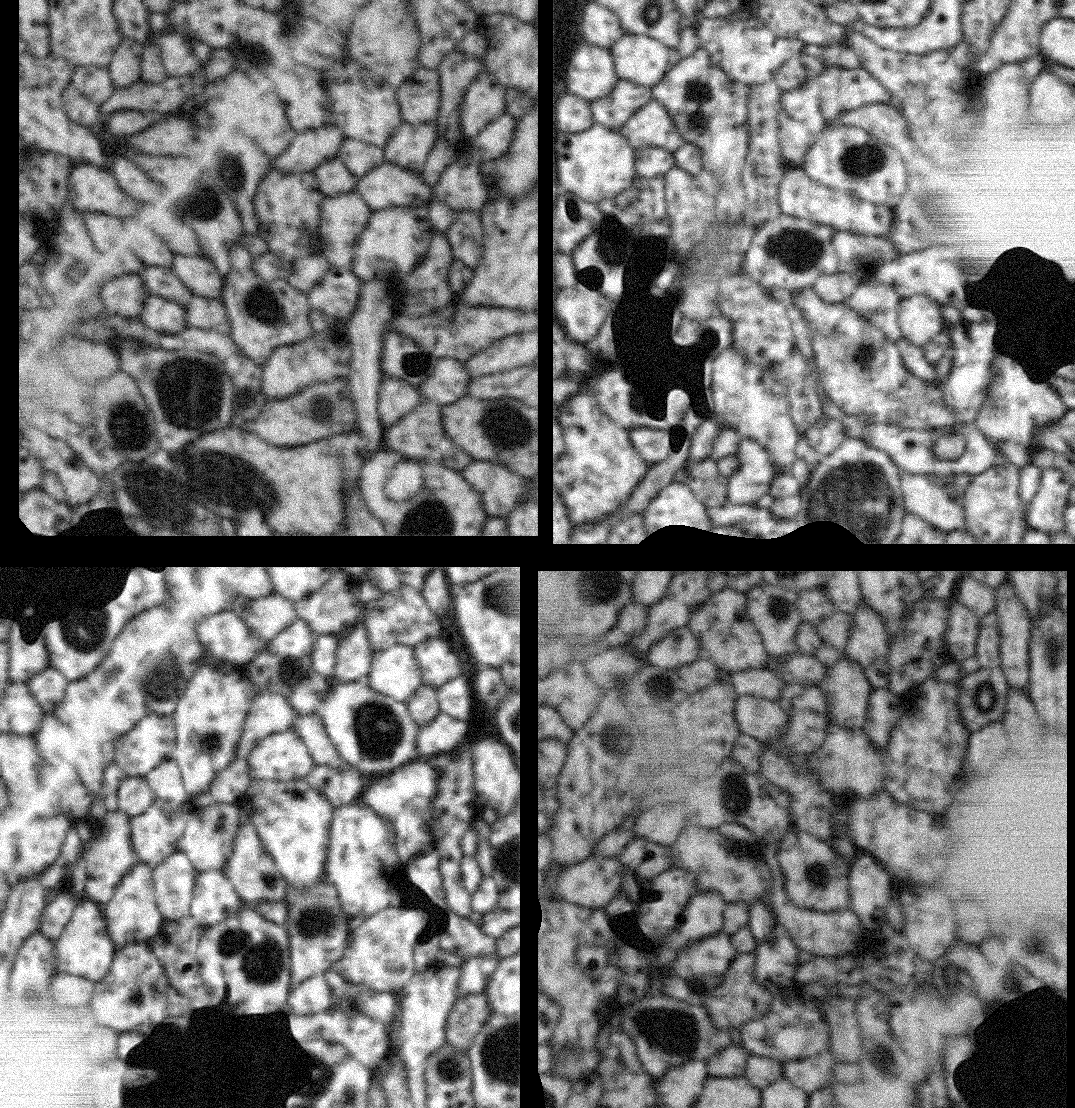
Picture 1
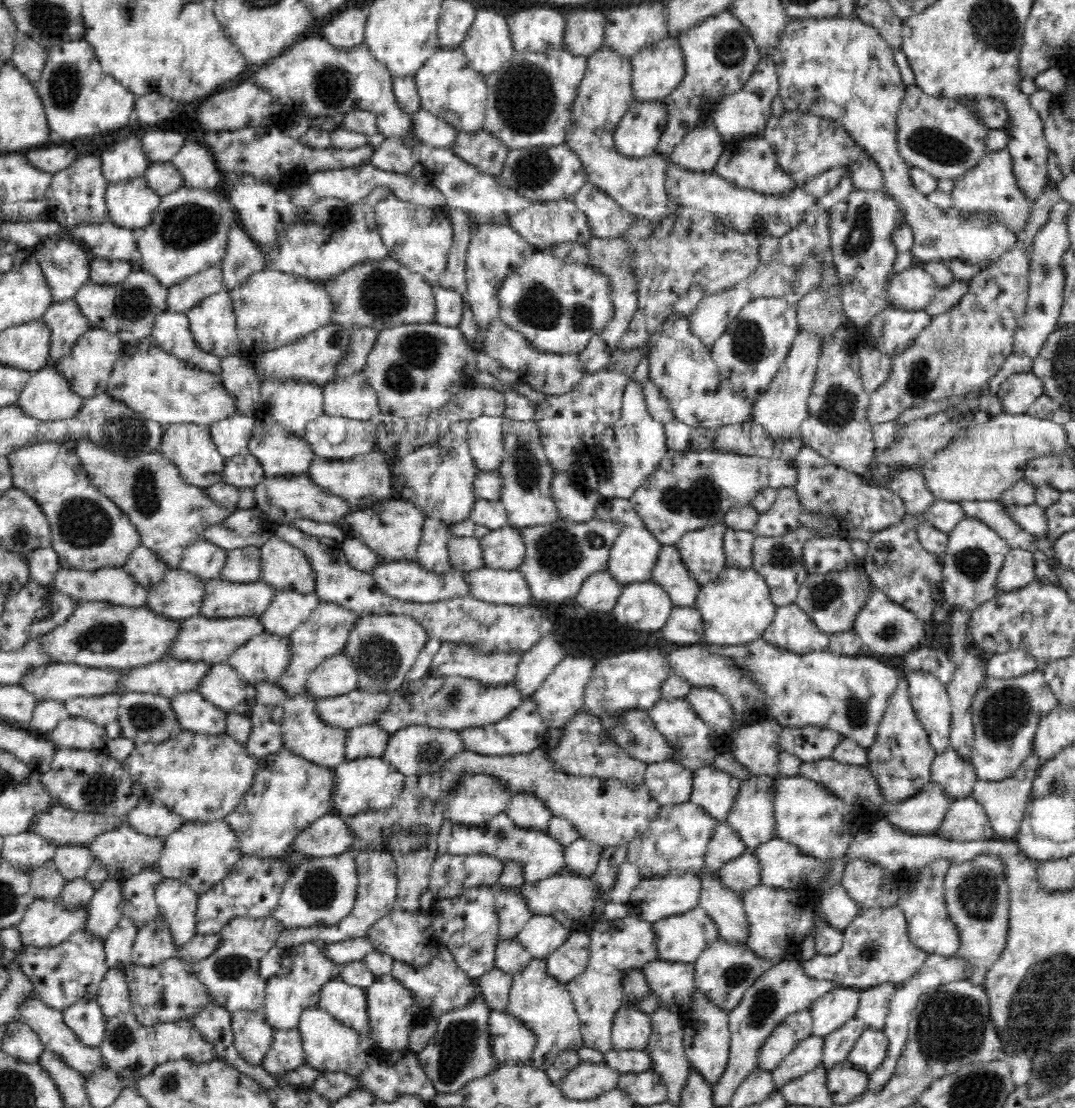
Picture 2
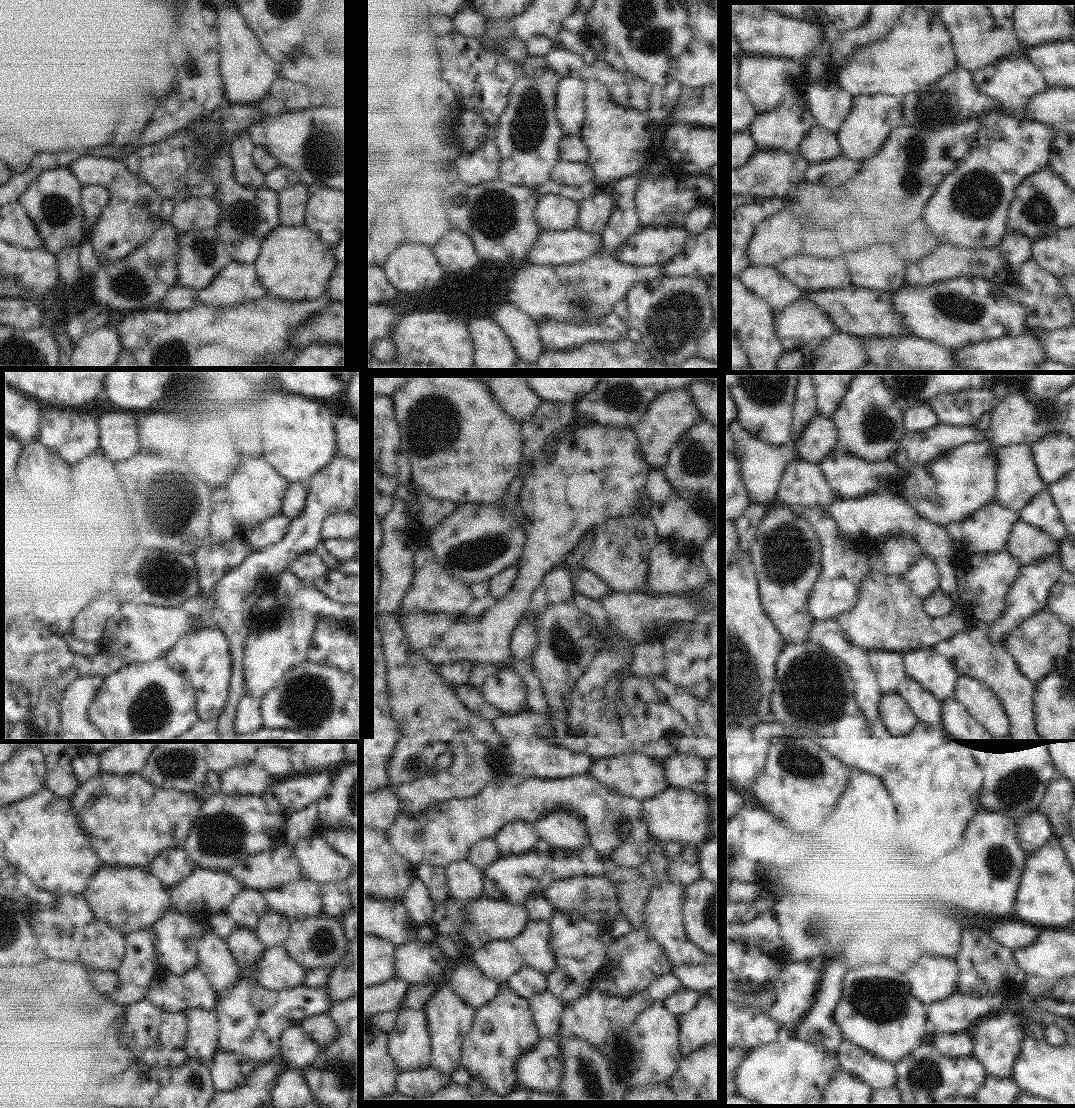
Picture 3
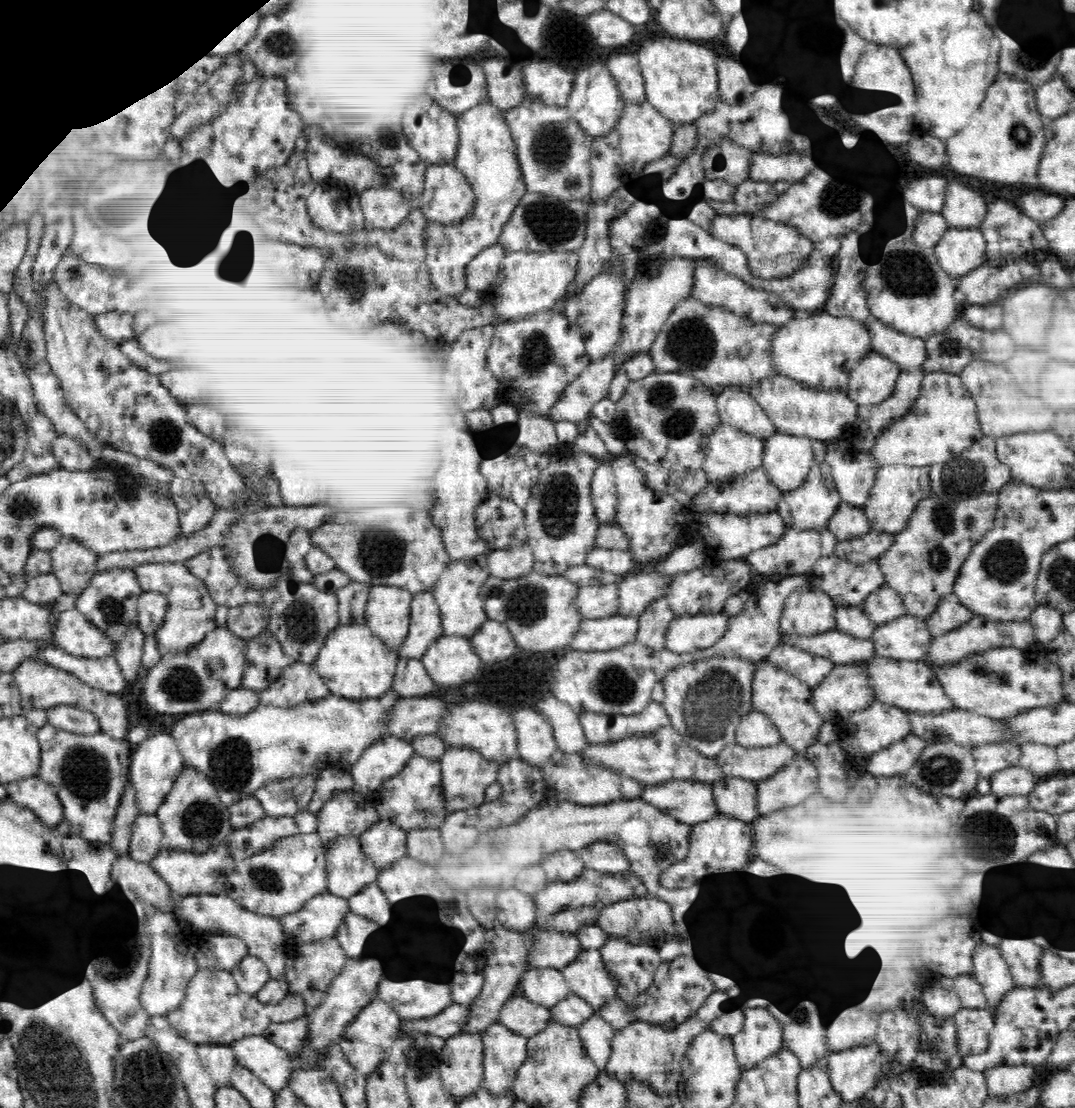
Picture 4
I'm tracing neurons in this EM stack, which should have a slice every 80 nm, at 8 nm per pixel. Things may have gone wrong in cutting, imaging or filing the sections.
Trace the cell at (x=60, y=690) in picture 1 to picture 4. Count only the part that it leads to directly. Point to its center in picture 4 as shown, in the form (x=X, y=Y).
(x=951, y=614)

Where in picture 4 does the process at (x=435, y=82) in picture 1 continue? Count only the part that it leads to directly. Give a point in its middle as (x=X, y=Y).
(x=426, y=845)

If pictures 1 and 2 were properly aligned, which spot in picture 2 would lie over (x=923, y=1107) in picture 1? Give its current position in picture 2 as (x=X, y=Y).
(x=538, y=782)

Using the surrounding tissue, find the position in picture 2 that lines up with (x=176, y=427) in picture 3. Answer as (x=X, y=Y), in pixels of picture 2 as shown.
(x=520, y=20)

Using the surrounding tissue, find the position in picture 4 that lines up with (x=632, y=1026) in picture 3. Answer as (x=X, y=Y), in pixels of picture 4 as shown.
(x=683, y=1051)

